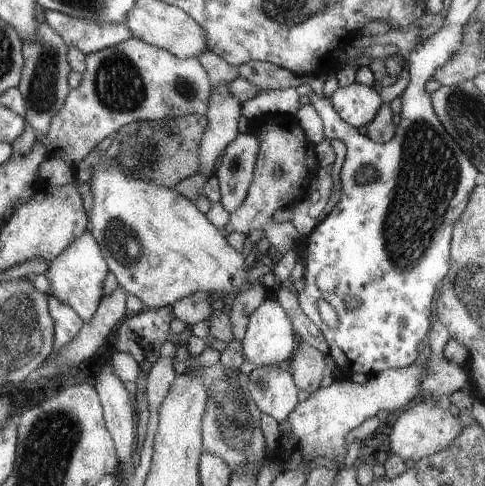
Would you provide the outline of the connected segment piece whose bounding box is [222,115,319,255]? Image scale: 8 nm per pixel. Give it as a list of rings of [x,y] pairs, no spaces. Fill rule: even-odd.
[[[269,115],[258,119],[252,124],[251,131],[259,140],[253,179],[242,206],[229,214],[229,223],[222,232],[225,236],[233,232],[247,235],[251,230],[260,229],[265,232],[271,245],[283,255],[294,249],[300,237],[299,232],[291,222],[274,222],[272,214],[277,208],[290,207],[297,200],[309,196],[307,188],[317,176],[318,159],[314,153],[314,145],[300,127],[295,115]],[[276,168],[284,173],[272,173]]]

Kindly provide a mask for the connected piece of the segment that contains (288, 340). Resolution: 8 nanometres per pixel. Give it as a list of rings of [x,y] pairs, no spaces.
[[[265,299],[250,315],[247,331],[242,340],[242,356],[255,367],[286,365],[293,356],[296,336],[293,324],[279,301]]]

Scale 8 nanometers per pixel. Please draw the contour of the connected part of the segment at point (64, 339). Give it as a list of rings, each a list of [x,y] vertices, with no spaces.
[[[49,297],[49,311],[55,322],[55,341],[53,344],[55,356],[57,350],[75,338],[85,323],[74,309],[56,297]]]

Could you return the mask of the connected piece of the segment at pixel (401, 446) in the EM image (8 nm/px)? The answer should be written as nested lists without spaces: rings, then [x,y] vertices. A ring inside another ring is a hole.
[[[418,402],[414,407],[408,408],[395,421],[388,436],[391,444],[390,452],[402,457],[404,460],[410,458],[410,460],[416,462],[450,446],[452,440],[464,428],[459,418],[455,418],[448,409],[444,410],[438,405],[432,406],[424,402]]]

